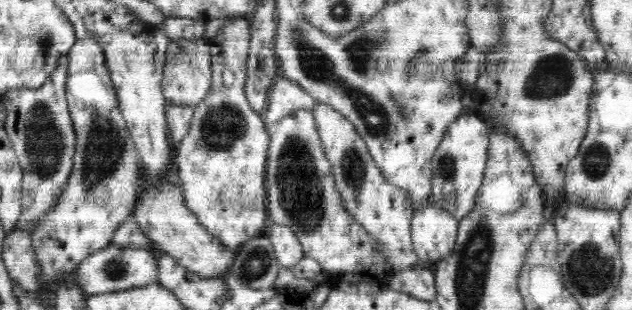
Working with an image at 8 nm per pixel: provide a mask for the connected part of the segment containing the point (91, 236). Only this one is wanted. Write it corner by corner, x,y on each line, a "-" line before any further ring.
90,38
77,39
67,56
69,71
66,99
77,136
76,149
72,157
72,171
66,187
62,189
58,203
29,232
36,260
40,262
40,270
42,270
40,289
46,287
48,283
56,283
60,276
72,273
83,259
110,244
118,226
134,211
136,199
141,192
141,182
138,180
143,174
141,157
120,111
116,90
110,79
110,72
106,68
102,46

